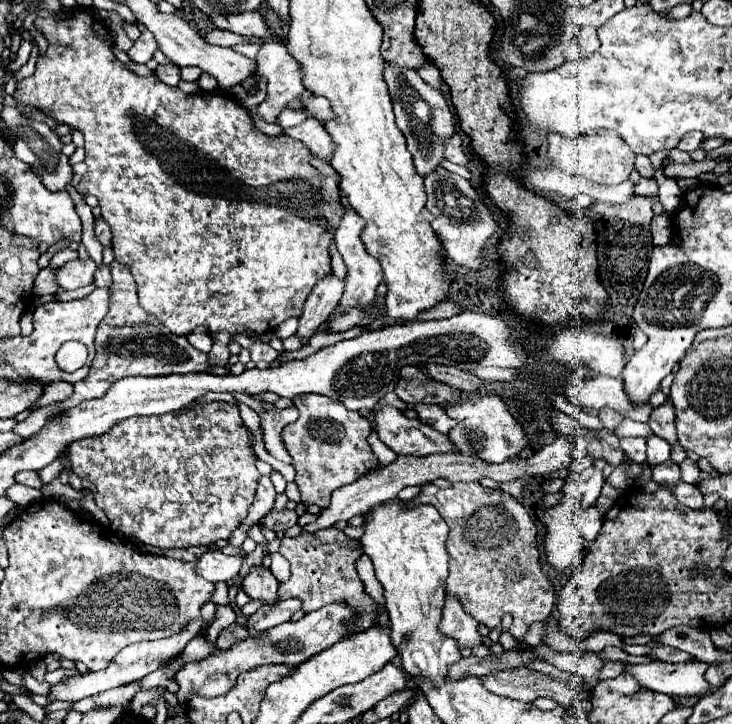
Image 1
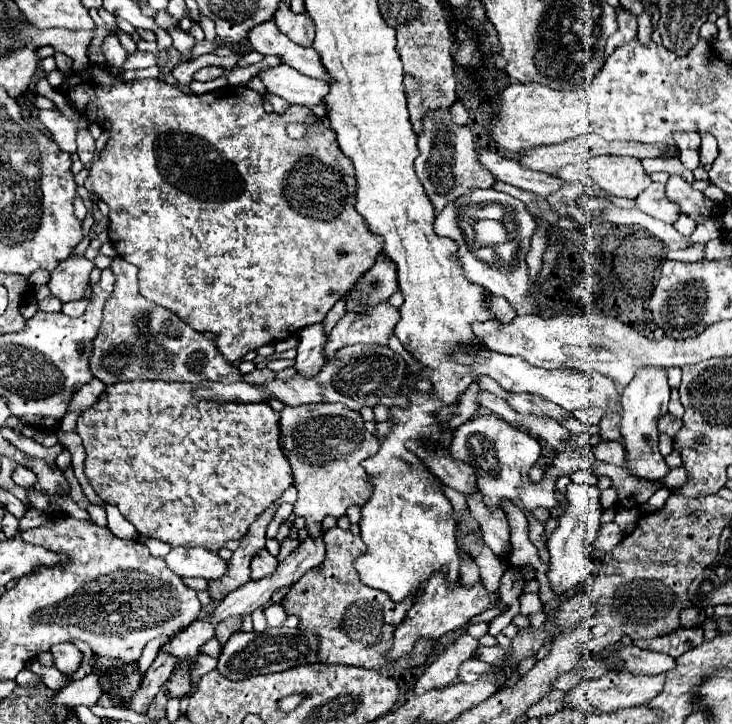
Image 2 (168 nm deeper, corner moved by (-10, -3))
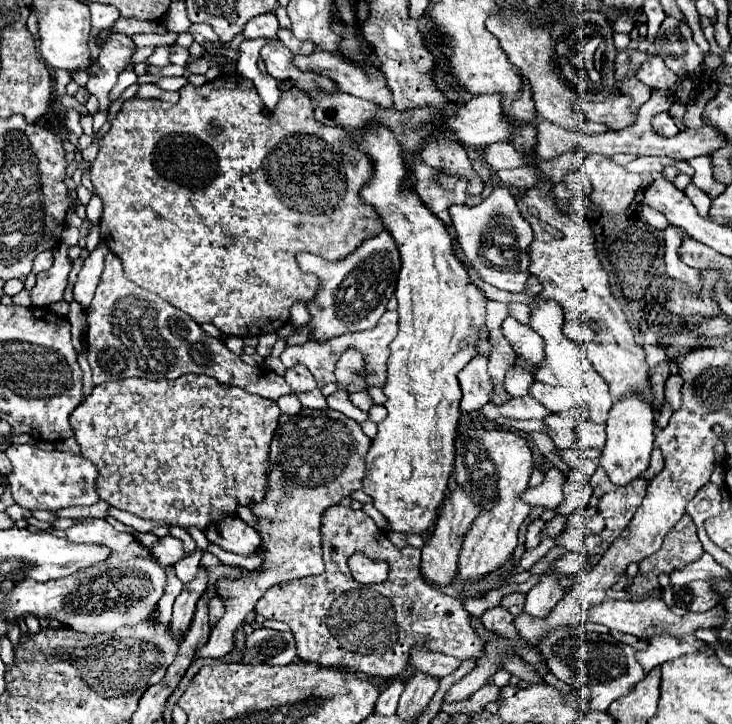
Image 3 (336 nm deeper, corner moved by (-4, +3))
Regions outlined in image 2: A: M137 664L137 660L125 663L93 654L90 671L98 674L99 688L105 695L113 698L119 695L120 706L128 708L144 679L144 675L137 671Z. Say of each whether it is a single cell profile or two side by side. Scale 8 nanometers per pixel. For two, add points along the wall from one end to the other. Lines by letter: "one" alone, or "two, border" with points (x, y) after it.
A: one

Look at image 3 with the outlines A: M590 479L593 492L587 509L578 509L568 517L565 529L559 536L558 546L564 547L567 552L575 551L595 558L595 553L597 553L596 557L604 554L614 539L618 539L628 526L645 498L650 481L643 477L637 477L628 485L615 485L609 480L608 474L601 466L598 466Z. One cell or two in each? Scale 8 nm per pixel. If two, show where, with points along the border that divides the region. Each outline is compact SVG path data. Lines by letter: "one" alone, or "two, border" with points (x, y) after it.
A: one

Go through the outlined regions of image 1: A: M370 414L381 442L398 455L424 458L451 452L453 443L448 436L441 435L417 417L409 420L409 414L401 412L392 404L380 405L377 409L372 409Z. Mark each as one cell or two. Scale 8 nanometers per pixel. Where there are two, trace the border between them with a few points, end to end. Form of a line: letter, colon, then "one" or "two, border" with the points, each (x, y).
A: one

